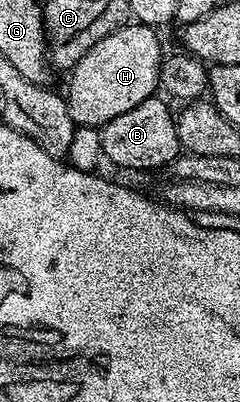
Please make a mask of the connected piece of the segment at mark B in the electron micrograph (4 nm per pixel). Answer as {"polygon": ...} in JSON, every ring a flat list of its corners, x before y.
{"polygon":[[160,95,147,97,138,107,130,107,123,115,114,115,100,129,102,151,105,158,113,161,120,169,160,169,171,166,172,160,179,157,182,150,174,109,160,98]]}

